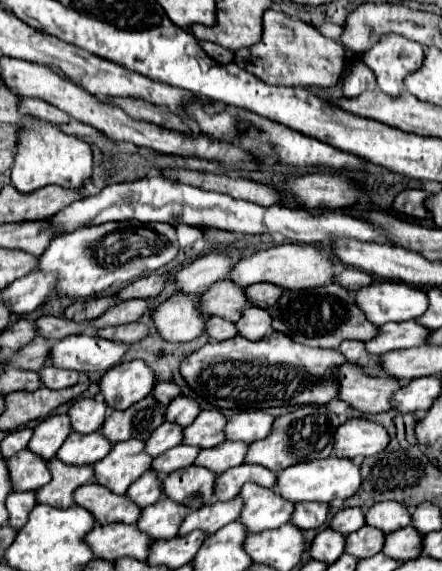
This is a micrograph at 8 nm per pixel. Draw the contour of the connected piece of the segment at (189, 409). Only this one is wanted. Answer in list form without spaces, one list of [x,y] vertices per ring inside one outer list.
[[[176,397],[166,409],[166,421],[174,421],[174,423],[178,423],[182,427],[188,427],[188,425],[192,425],[192,421],[198,417],[200,411],[202,409],[194,399]]]

